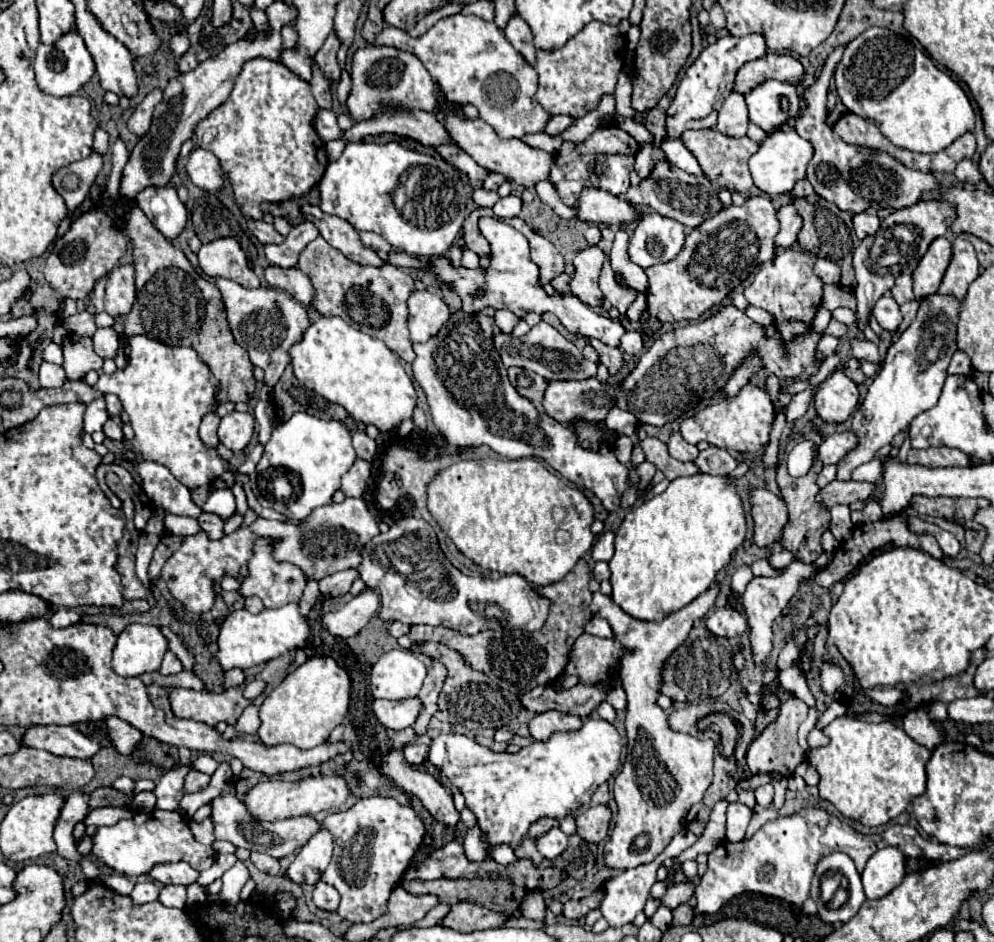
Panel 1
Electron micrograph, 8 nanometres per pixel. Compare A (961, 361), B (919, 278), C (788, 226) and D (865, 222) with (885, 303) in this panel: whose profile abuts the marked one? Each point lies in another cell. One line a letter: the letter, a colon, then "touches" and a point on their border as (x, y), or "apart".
A: apart
B: apart
C: apart
D: apart

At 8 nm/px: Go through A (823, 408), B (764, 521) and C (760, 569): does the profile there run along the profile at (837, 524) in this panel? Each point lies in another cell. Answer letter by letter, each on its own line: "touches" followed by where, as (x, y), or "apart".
A: apart
B: apart
C: apart

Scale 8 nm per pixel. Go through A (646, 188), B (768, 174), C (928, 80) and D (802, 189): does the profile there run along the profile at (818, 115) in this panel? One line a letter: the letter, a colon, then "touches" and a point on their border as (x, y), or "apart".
A: apart
B: touches (810, 144)
C: touches (839, 60)
D: touches (811, 185)

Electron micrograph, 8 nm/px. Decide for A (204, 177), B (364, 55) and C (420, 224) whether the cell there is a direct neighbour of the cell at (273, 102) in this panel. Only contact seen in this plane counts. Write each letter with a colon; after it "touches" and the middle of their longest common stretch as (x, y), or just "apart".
A: touches (216, 156)
B: apart
C: touches (324, 173)

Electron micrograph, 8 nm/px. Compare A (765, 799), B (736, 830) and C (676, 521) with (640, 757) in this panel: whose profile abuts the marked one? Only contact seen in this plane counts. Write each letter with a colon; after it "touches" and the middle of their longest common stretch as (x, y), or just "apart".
A: apart
B: apart
C: touches (660, 619)

